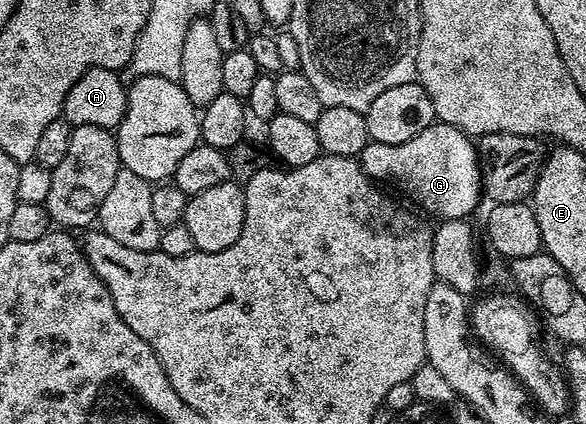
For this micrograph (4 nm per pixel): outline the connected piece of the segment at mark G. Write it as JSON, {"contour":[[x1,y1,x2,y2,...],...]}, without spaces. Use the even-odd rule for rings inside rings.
{"contour":[[433,121,418,133,418,137,410,137,410,141,402,145,369,141,358,162,369,179,401,187,421,212,440,215,441,220,468,219,482,200,480,156,476,154,476,143,454,125]]}

